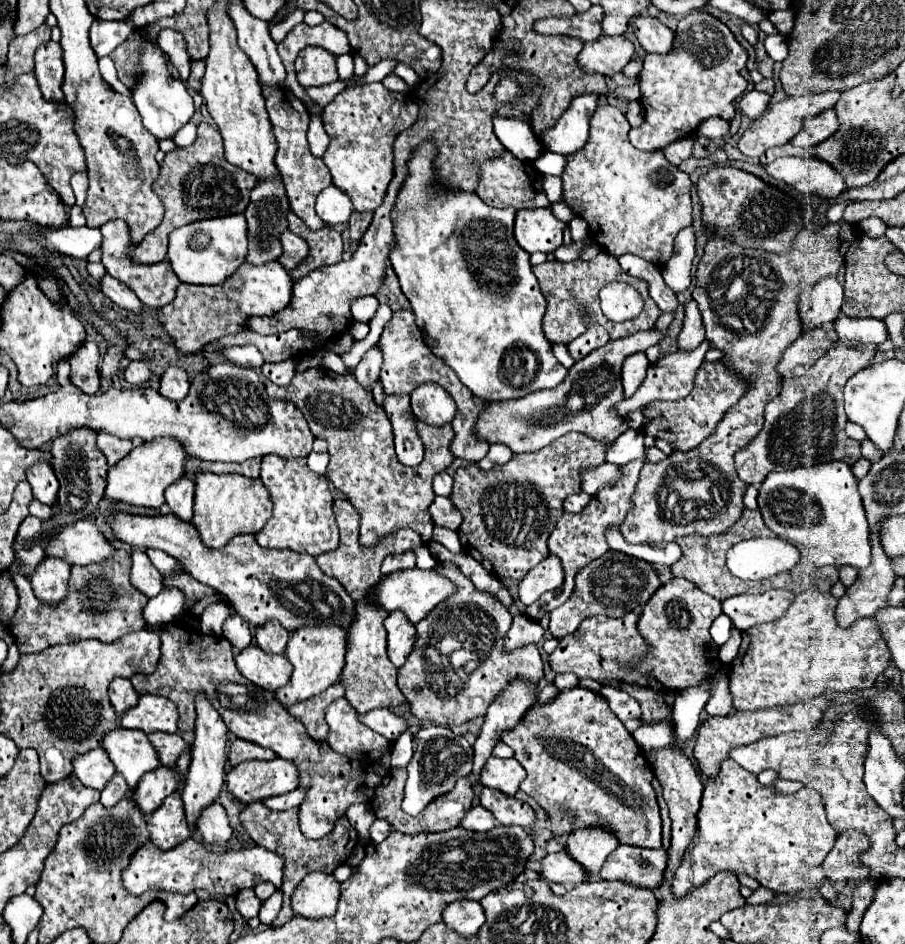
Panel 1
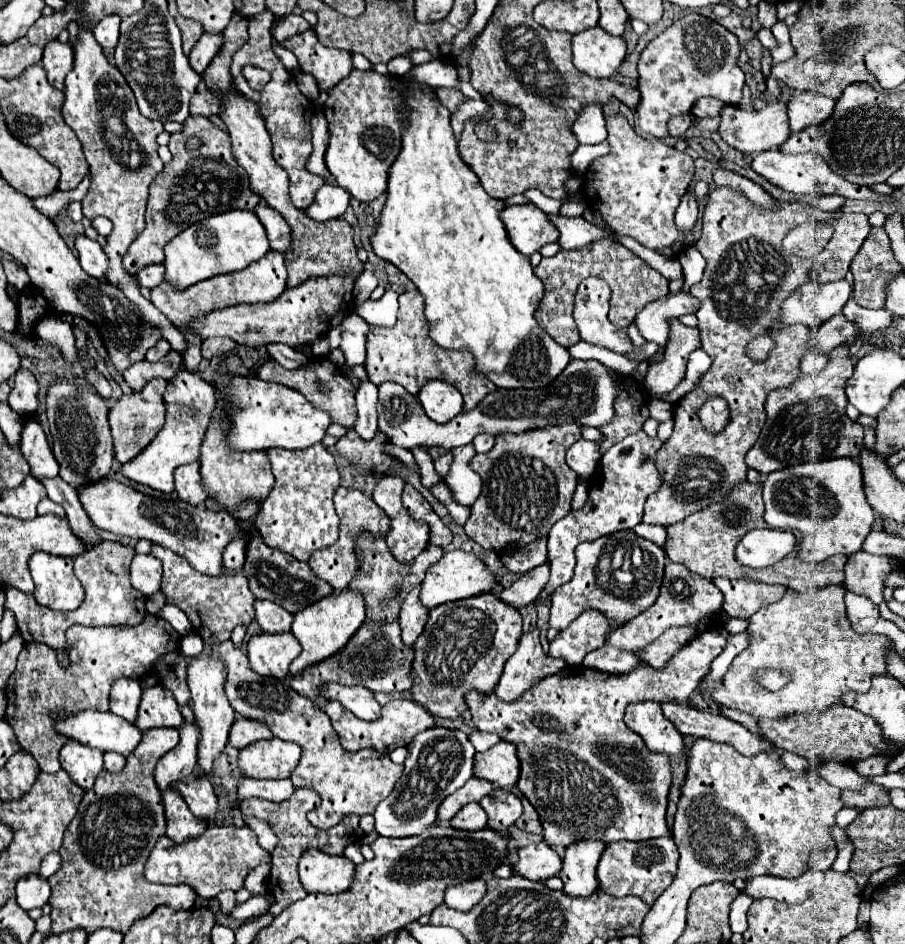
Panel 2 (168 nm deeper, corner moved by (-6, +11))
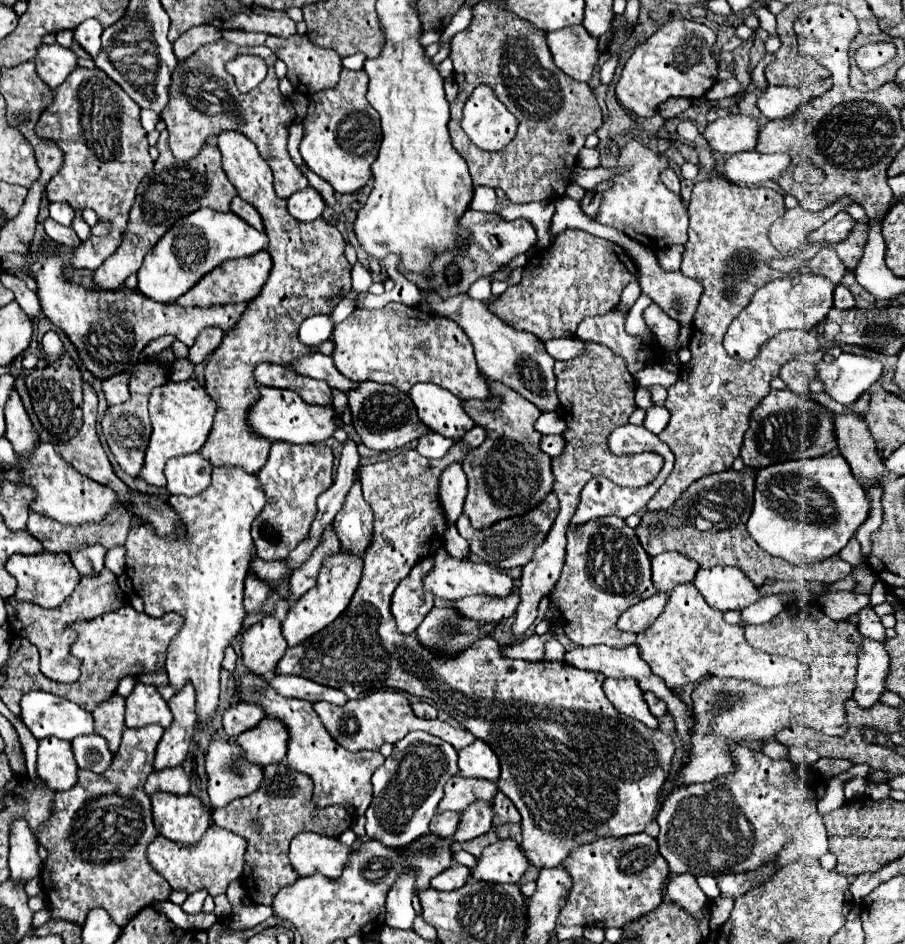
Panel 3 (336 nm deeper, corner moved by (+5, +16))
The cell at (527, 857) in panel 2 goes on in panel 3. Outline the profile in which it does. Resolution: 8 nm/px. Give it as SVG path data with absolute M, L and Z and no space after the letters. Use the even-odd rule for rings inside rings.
M497 840L495 844L487 846L483 854L477 858L475 868L471 868L471 876L477 882L519 882L529 862L525 854L519 850L519 844L513 840Z

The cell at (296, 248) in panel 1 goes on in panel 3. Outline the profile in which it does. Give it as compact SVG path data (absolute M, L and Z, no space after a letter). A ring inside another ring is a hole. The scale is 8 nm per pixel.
M239 196L233 198L233 204L231 204L231 212L237 214L239 218L243 218L247 224L251 224L255 230L265 230L263 228L263 222L261 222L261 216L259 212L245 200L241 200Z

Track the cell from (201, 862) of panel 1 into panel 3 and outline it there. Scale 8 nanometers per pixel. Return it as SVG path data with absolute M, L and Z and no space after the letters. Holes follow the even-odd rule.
M213 824L203 834L203 838L193 846L183 846L165 836L157 836L147 848L147 860L153 866L153 870L159 872L175 890L183 888L189 894L193 894L203 888L207 890L209 896L217 896L223 894L233 880L241 878L245 848L247 848L245 838Z

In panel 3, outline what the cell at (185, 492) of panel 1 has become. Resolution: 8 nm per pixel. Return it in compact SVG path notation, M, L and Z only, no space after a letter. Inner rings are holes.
M199 454L177 456L165 466L169 494L197 496L211 484L211 464Z

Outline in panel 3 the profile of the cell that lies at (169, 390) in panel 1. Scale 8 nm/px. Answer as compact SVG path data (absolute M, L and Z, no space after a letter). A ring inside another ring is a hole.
M185 380L185 382L167 382L151 392L149 398L149 414L153 422L153 434L149 440L145 466L141 470L141 478L153 486L165 486L165 462L175 456L193 454L199 452L205 444L213 416L215 416L217 404L211 400L207 390L197 380Z

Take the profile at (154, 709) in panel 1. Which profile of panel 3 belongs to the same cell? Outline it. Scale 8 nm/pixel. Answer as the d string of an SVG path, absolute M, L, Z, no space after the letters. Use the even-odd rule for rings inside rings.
M137 682L137 688L127 696L125 724L127 728L141 728L149 724L159 724L169 728L173 722L173 714L167 708L167 702L161 698L155 686Z

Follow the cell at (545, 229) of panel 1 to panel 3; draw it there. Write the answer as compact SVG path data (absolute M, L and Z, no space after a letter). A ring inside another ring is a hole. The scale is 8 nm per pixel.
M465 212L465 216L461 216L461 226L469 228L469 232L473 232L473 236L469 238L469 248L465 248L467 252L443 252L441 256L437 256L437 260L433 260L433 280L425 280L425 276L413 276L413 272L401 272L407 280L411 280L413 284L421 288L429 288L429 284L433 284L433 288L437 288L437 292L441 292L441 296L457 296L457 292L467 292L467 288L481 276L493 276L493 272L497 272L501 266L509 264L515 256L529 252L535 244L537 244L537 232L535 228L529 224L529 220L517 218L511 222L505 222L503 218L499 218L497 214L485 214L485 212ZM451 258L465 258L465 260L451 260ZM449 262L455 262L461 270L461 282L457 286L449 286L449 282L445 280L445 268Z

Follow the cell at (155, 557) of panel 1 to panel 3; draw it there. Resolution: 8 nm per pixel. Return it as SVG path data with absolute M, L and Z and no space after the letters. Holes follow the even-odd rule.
M117 546L115 550L111 548L105 554L105 568L113 572L115 576L121 576L125 572L125 548L123 546Z

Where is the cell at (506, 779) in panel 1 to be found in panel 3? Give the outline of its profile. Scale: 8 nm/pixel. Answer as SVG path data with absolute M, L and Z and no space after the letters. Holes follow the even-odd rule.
M475 740L471 746L457 752L459 754L459 776L463 778L485 778L497 782L499 778L499 760L493 750L483 742Z

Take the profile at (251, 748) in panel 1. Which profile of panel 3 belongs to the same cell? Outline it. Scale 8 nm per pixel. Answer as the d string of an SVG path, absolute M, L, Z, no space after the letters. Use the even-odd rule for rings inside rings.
M235 702L223 714L225 734L229 738L235 738L245 730L255 728L263 720L263 716L265 716L265 710L261 706L249 704L249 702Z

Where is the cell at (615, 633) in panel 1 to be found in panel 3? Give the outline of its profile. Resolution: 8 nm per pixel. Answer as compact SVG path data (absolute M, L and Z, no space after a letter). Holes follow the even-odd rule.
M549 630L547 634L543 636L529 636L517 644L507 644L507 646L501 646L501 656L505 658L521 658L521 660L529 660L529 662L539 662L543 660L543 646L545 642L555 636L553 630Z

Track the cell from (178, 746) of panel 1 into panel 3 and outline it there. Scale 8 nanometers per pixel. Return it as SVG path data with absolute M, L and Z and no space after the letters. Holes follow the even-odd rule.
M143 726L135 730L127 728L123 732L119 752L103 774L79 770L77 784L71 790L55 792L49 820L41 824L41 828L37 828L37 840L49 852L41 870L41 888L53 918L85 924L85 916L91 908L105 908L113 916L113 920L123 926L139 910L143 910L151 902L167 900L167 896L171 894L169 882L157 876L157 872L153 872L151 864L145 858L145 850L155 840L157 830L153 828L151 800L145 794L143 784L153 772L153 756L161 736L161 726Z

